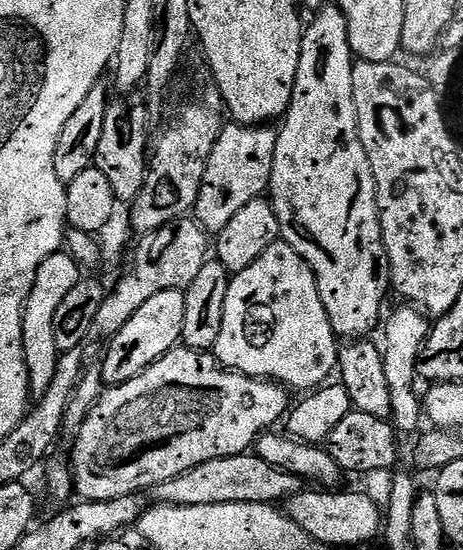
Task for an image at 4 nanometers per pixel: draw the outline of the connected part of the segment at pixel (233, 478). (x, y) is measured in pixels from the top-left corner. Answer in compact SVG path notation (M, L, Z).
M256 452L240 453L223 459L207 459L191 471L183 471L167 483L159 483L151 491L152 500L166 505L183 507L203 507L204 505L226 505L227 503L255 503L256 505L273 505L284 503L291 495L300 493L303 482L300 477L291 475L279 467L271 467Z

